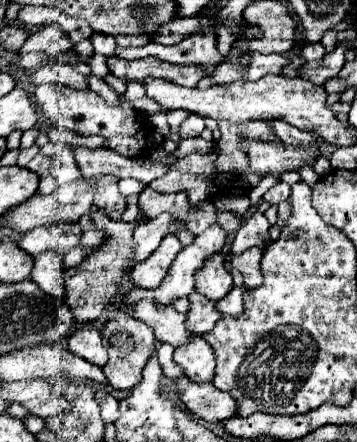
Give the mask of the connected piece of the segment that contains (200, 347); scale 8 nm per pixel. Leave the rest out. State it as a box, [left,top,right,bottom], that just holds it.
[174,336,216,382]

